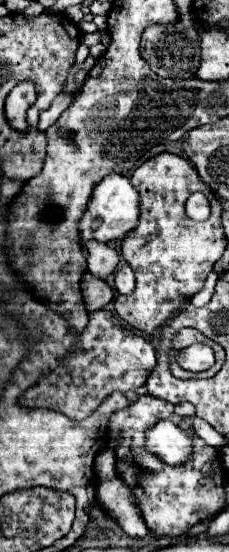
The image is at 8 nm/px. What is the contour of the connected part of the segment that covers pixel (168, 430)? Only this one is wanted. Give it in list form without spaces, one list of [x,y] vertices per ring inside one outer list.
[[[161,420],[147,432],[147,450],[155,454],[159,460],[171,466],[185,464],[193,454],[193,436],[191,430],[183,430],[173,420]]]

